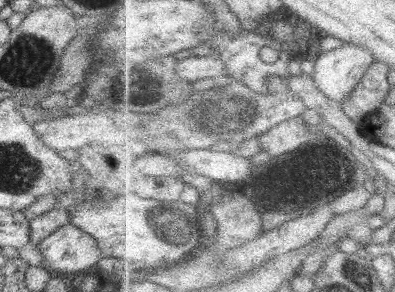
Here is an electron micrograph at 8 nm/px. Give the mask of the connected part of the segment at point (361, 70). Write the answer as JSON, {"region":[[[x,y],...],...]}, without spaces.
{"region":[[[346,43],[340,48],[331,51],[323,51],[316,61],[313,77],[317,85],[331,98],[343,104],[343,100],[352,95],[356,86],[360,85],[362,79],[368,74],[370,67],[377,61],[377,56],[362,45]]]}

